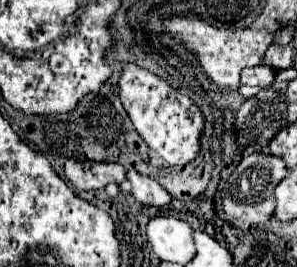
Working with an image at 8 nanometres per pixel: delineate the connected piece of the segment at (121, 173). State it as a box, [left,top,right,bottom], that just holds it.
[64,161,126,191]

